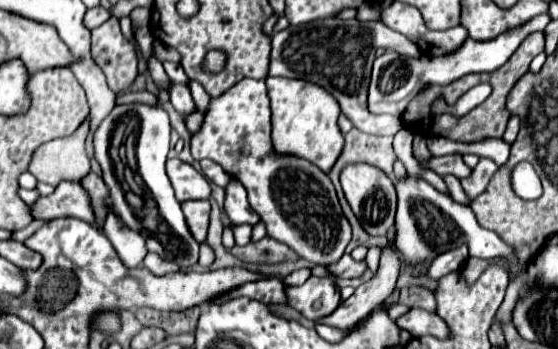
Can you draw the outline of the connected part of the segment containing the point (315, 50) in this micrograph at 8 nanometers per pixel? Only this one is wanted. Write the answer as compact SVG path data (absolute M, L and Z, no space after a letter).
M322 18L310 24L290 26L272 36L270 72L268 76L300 78L326 88L342 108L342 114L362 132L370 134L368 84L372 62L378 48L393 49L404 57L420 58L418 46L406 36L384 26L382 20L360 22L342 18Z

